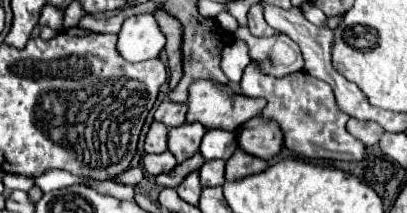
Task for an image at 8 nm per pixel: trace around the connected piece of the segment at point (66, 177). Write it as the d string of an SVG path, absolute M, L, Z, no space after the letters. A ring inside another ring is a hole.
M47 171L45 175L37 177L35 183L41 187L43 193L49 193L53 189L59 189L59 187L67 187L67 185L73 185L73 183L85 183L89 177L77 177L77 175L71 175L71 173L65 173L65 171Z

